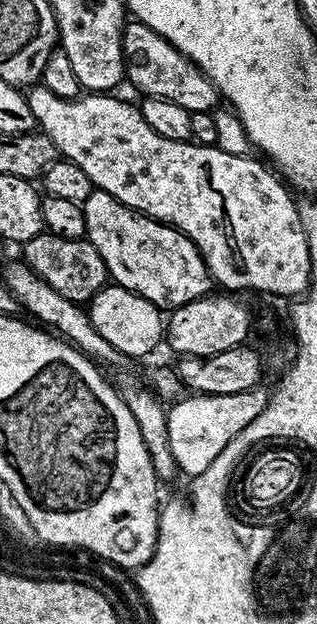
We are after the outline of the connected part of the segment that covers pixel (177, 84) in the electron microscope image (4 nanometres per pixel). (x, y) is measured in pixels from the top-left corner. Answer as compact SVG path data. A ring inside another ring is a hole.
M131 21L124 26L123 29L123 61L125 64L125 79L129 84L132 83L133 86L136 87L137 90L140 91L140 96L150 97L153 99L164 99L165 101L169 101L173 105L181 105L181 109L185 109L186 111L209 111L214 112L216 110L217 104L215 102L220 102L221 96L218 91L216 91L215 86L209 81L209 77L205 77L205 73L201 70L198 65L192 59L188 59L187 56L183 55L176 49L175 46L172 45L165 37L161 37L161 33L157 33L153 29L149 29L149 25L145 25L144 23L140 23L138 21Z

